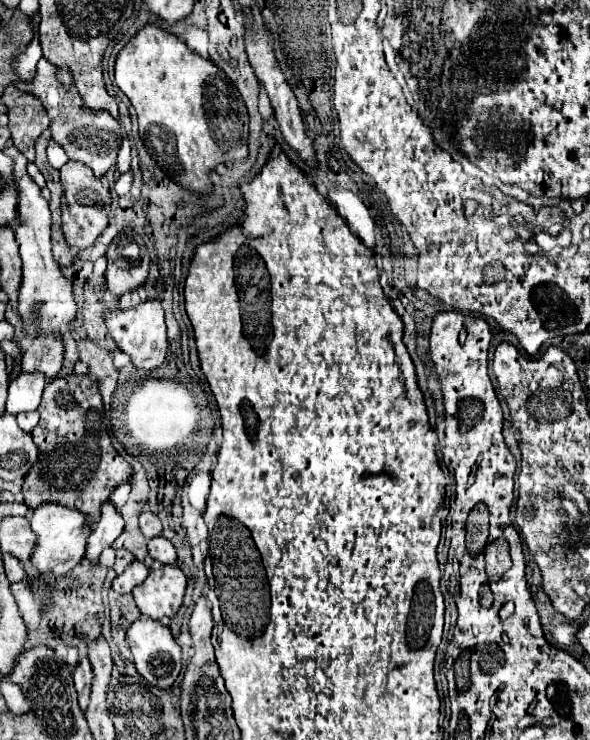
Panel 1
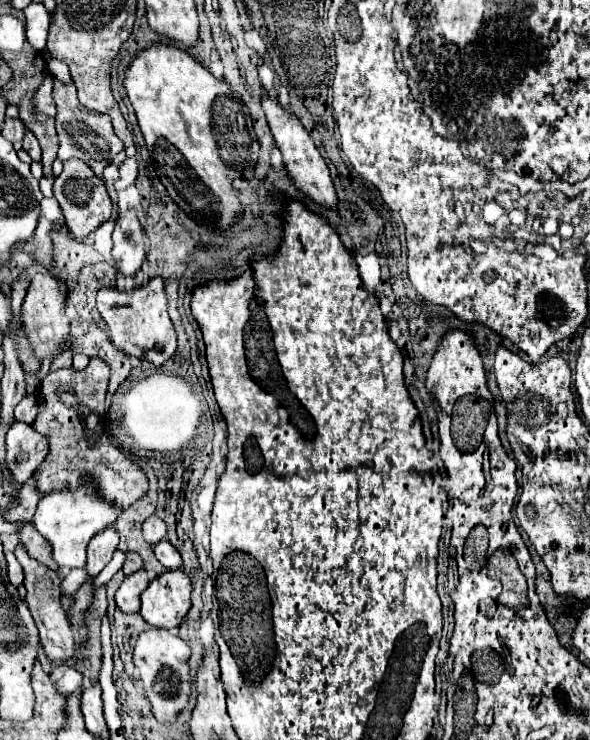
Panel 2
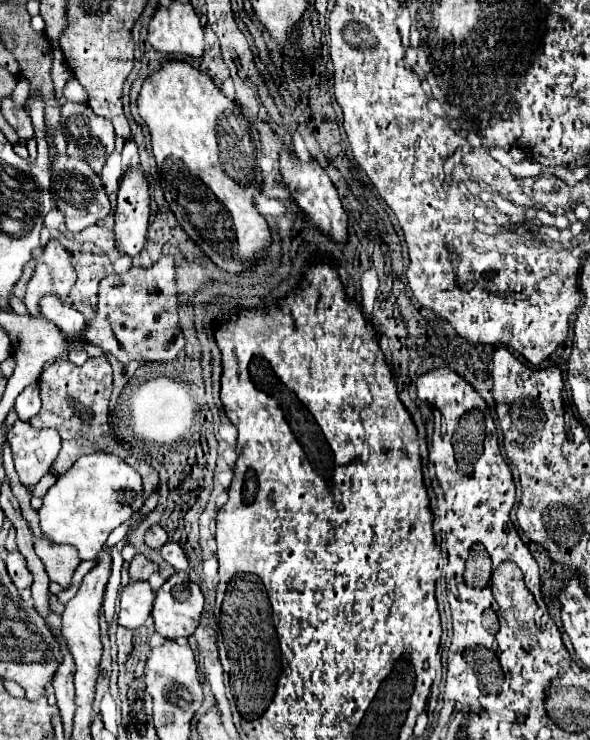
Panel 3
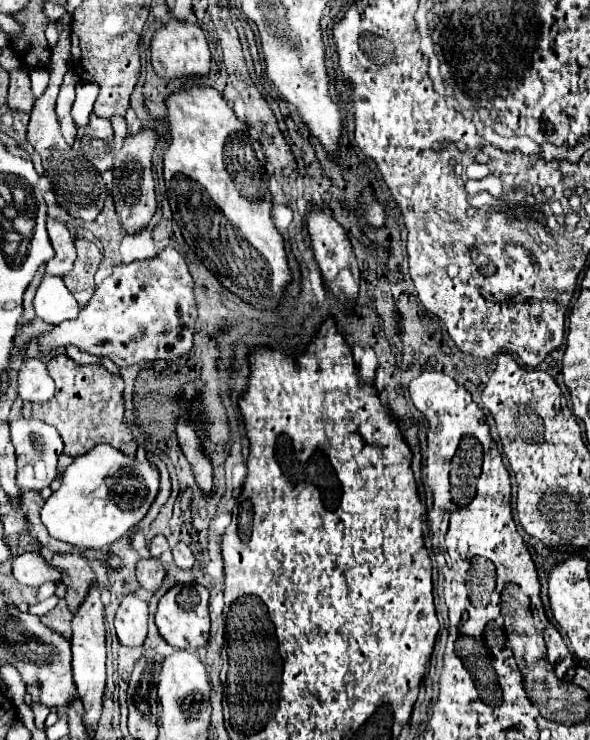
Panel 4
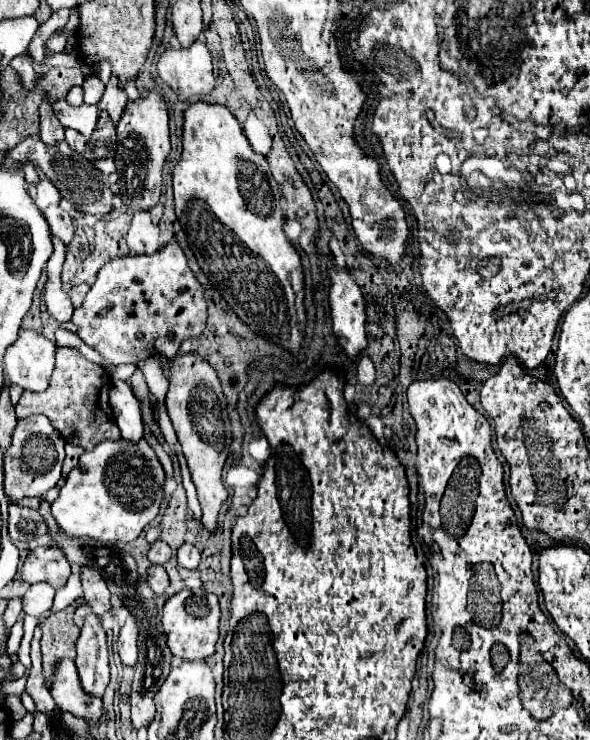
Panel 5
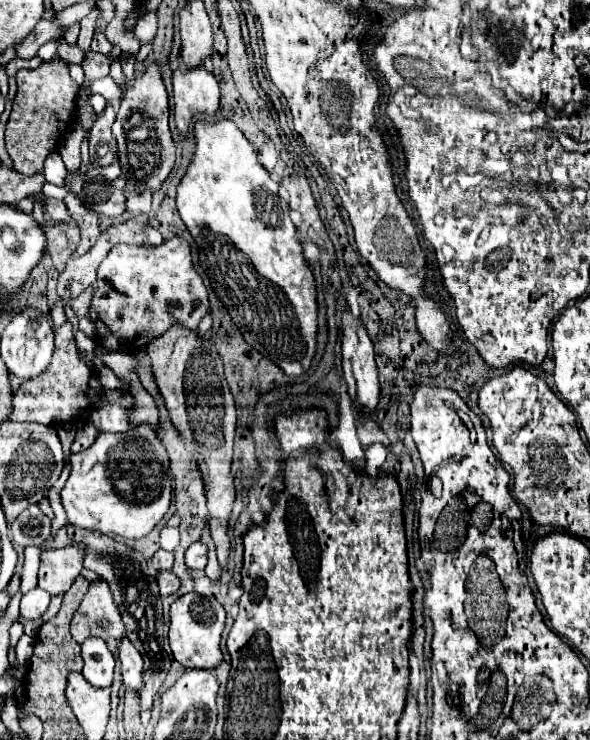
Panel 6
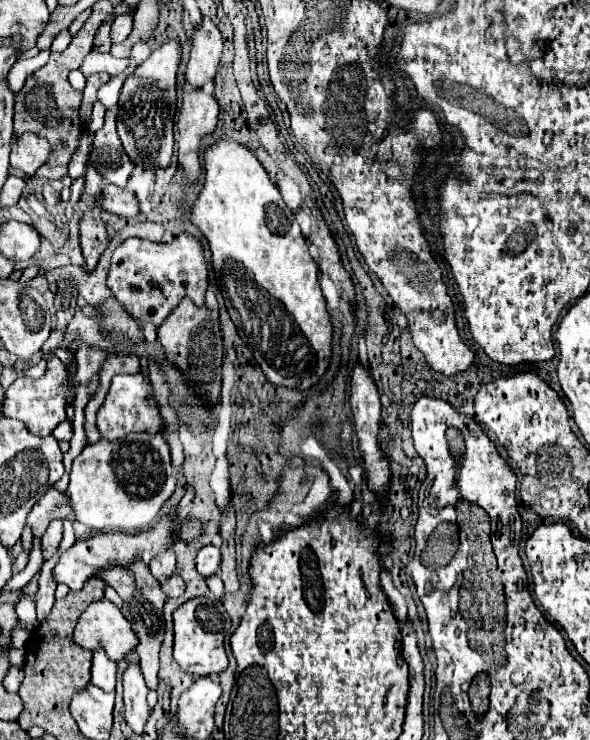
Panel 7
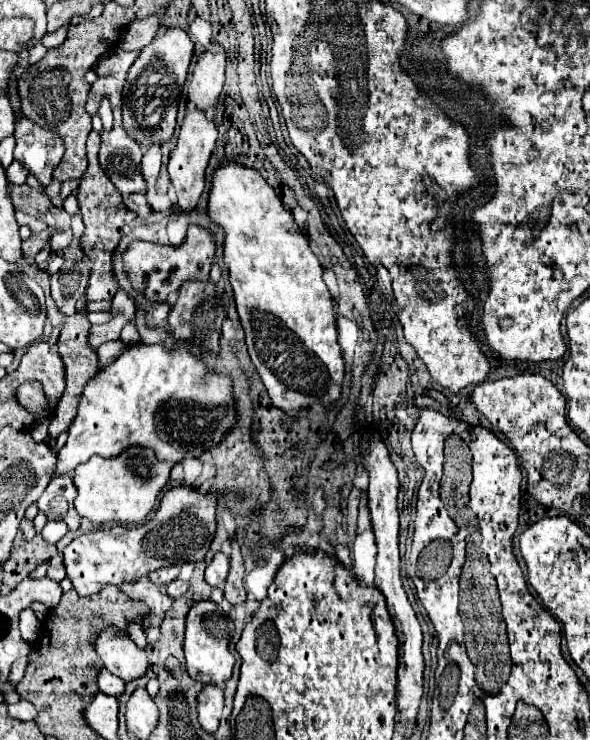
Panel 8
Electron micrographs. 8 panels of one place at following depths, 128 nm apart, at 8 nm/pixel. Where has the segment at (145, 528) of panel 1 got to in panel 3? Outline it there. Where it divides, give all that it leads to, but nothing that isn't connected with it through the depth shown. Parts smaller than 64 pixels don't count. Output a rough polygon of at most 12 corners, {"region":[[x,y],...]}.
{"region":[[152,526],[146,532],[146,544],[160,550],[168,542],[162,526]]}

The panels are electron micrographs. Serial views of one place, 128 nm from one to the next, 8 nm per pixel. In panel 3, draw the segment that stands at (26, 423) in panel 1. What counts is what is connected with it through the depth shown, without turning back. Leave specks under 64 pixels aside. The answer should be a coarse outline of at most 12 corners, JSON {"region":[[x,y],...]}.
{"region":[[28,384],[16,398],[20,420],[40,412],[40,384]]}

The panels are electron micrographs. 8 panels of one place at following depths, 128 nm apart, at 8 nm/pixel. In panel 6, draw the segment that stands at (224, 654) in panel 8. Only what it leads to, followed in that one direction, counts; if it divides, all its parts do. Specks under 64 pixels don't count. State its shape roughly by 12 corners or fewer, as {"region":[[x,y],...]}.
{"region":[[196,592],[170,606],[170,648],[184,668],[216,668],[226,612]]}

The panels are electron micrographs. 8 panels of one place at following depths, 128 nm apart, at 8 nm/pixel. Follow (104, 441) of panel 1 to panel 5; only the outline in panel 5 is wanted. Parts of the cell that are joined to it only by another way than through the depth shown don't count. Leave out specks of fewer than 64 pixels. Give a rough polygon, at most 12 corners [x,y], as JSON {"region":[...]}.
{"region":[[58,346],[44,392],[24,392],[22,420],[44,414],[66,442],[120,438],[110,376]]}

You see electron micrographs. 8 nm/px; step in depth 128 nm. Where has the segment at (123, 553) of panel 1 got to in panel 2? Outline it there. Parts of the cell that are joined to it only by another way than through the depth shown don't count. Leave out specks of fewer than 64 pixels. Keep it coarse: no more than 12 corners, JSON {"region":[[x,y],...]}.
{"region":[[126,554],[126,576],[142,570],[140,554]]}

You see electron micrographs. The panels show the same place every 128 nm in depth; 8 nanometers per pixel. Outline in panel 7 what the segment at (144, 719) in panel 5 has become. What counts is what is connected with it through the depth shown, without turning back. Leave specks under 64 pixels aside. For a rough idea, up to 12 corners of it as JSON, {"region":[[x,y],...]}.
{"region":[[144,562],[100,570],[124,600],[148,688],[158,686],[166,594]]}

